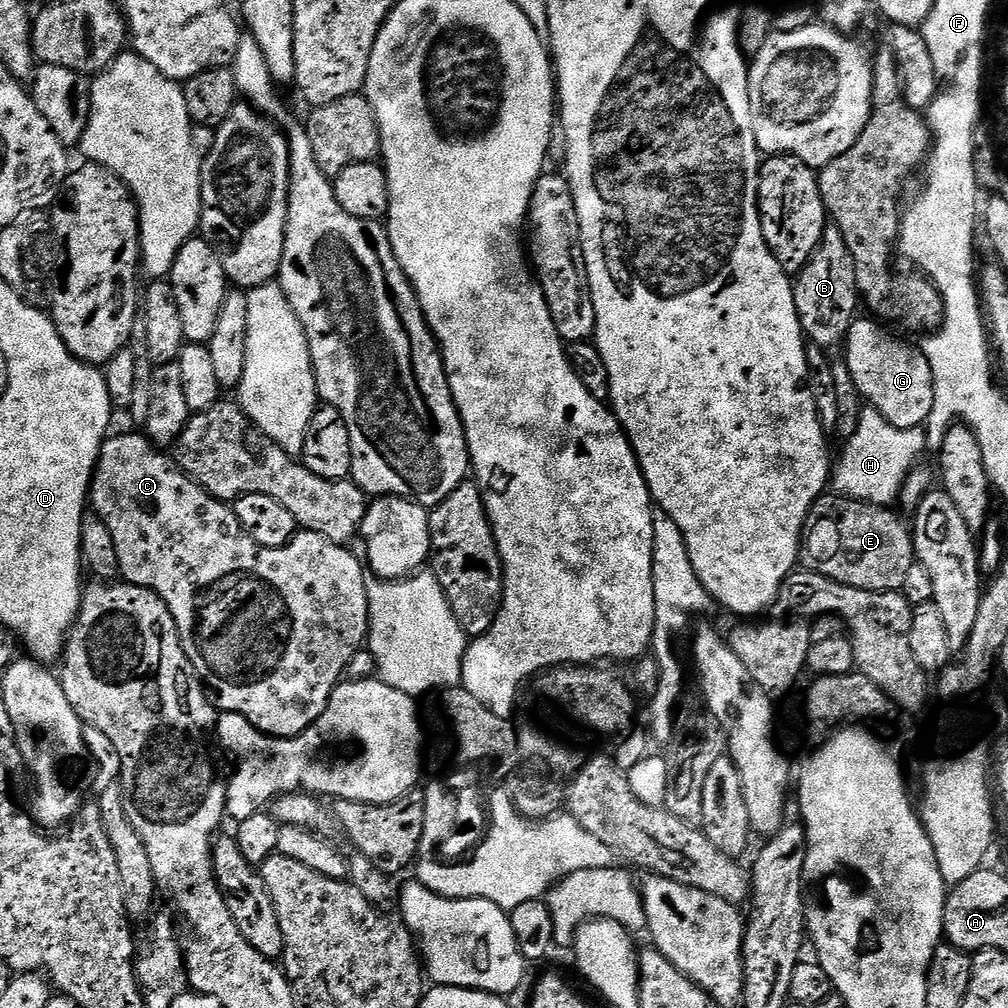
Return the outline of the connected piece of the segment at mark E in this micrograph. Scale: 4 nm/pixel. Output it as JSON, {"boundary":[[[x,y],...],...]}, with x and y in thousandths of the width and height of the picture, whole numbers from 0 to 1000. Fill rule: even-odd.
{"boundary":[[[818,490],[813,495],[809,496],[802,510],[802,516],[798,520],[798,530],[794,533],[794,555],[793,559],[797,561],[801,566],[811,567],[816,571],[823,572],[827,577],[838,579],[844,583],[851,585],[863,585],[864,587],[891,587],[898,581],[897,578],[901,575],[901,570],[905,567],[905,562],[910,559],[908,542],[906,540],[906,529],[903,527],[902,521],[896,520],[887,509],[885,504],[876,500],[864,500],[858,496],[846,496],[842,492],[832,490]]]}

